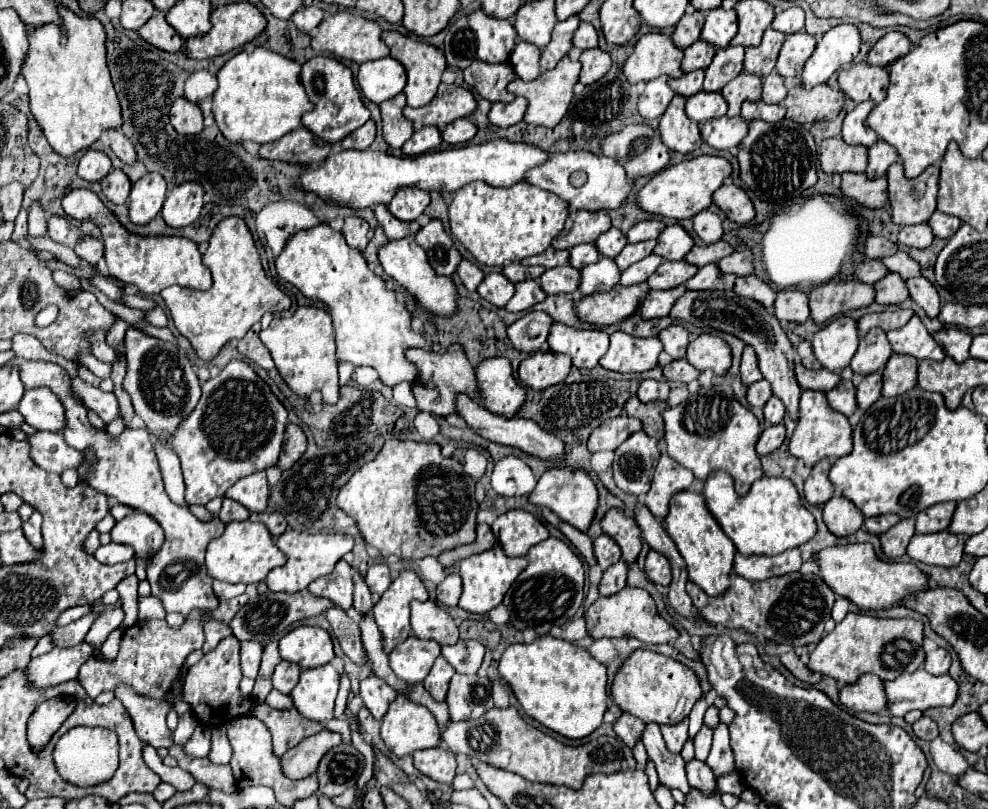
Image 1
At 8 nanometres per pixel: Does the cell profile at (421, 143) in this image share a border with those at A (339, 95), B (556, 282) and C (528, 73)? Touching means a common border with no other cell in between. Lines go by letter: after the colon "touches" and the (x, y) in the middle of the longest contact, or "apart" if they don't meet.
A: apart
B: apart
C: apart

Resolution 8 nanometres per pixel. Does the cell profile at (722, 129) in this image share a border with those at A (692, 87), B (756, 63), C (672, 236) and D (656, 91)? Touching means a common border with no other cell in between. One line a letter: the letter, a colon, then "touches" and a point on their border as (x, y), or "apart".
A: apart
B: apart
C: apart
D: apart

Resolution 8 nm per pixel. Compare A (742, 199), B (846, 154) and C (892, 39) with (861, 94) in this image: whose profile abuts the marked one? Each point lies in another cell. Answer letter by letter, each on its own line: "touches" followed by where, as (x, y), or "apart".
A: apart
B: apart
C: touches (875, 66)

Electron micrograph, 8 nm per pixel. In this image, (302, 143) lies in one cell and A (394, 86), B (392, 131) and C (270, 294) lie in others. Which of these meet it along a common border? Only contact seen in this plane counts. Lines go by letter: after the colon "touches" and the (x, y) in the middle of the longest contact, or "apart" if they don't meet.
A: apart
B: apart
C: apart

